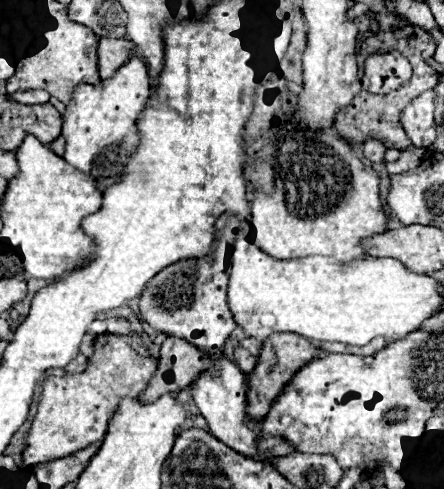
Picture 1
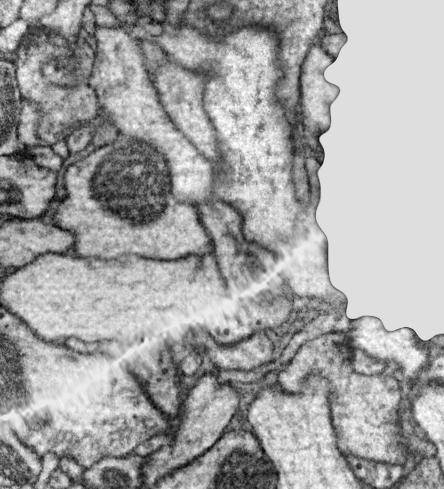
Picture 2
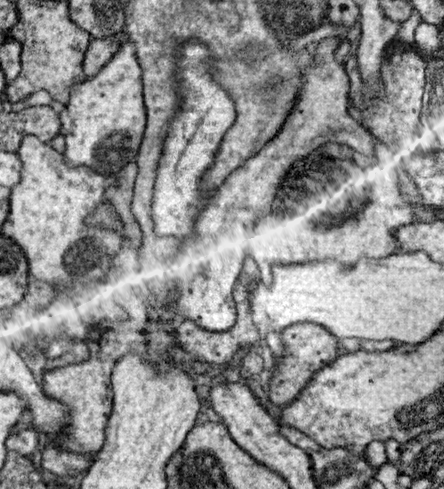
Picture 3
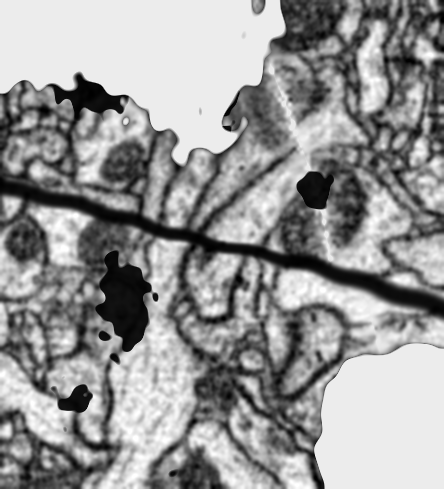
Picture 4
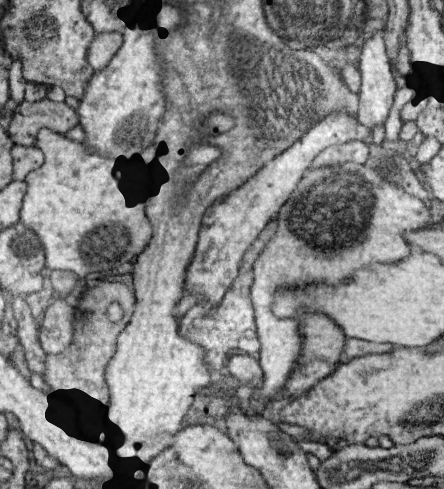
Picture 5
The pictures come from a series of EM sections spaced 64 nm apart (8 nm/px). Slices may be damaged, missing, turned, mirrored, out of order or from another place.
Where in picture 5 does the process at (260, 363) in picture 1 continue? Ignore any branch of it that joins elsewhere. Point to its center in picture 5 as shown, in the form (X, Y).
(324, 341)

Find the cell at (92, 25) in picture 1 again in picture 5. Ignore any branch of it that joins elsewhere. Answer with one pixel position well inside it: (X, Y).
(112, 1)

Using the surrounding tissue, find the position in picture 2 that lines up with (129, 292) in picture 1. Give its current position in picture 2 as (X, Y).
(307, 295)

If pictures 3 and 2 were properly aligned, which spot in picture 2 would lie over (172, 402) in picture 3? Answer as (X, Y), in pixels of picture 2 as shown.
(272, 408)

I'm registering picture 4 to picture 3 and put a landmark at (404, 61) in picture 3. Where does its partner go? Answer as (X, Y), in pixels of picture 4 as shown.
(407, 62)

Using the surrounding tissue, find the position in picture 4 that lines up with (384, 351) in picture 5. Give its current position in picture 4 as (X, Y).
(386, 323)

